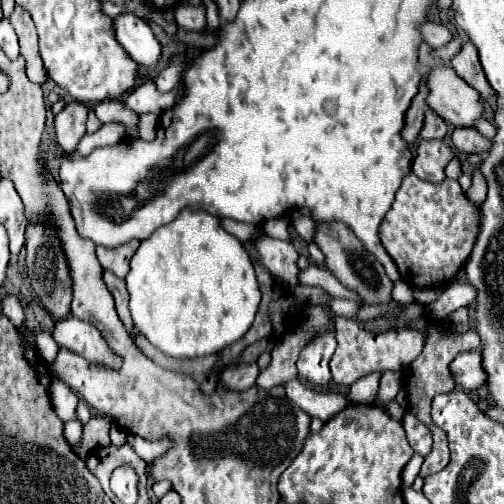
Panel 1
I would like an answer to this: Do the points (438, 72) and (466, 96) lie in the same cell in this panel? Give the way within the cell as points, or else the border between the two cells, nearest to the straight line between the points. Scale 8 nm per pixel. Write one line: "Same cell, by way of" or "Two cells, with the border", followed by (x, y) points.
Same cell, by way of (455, 83)

